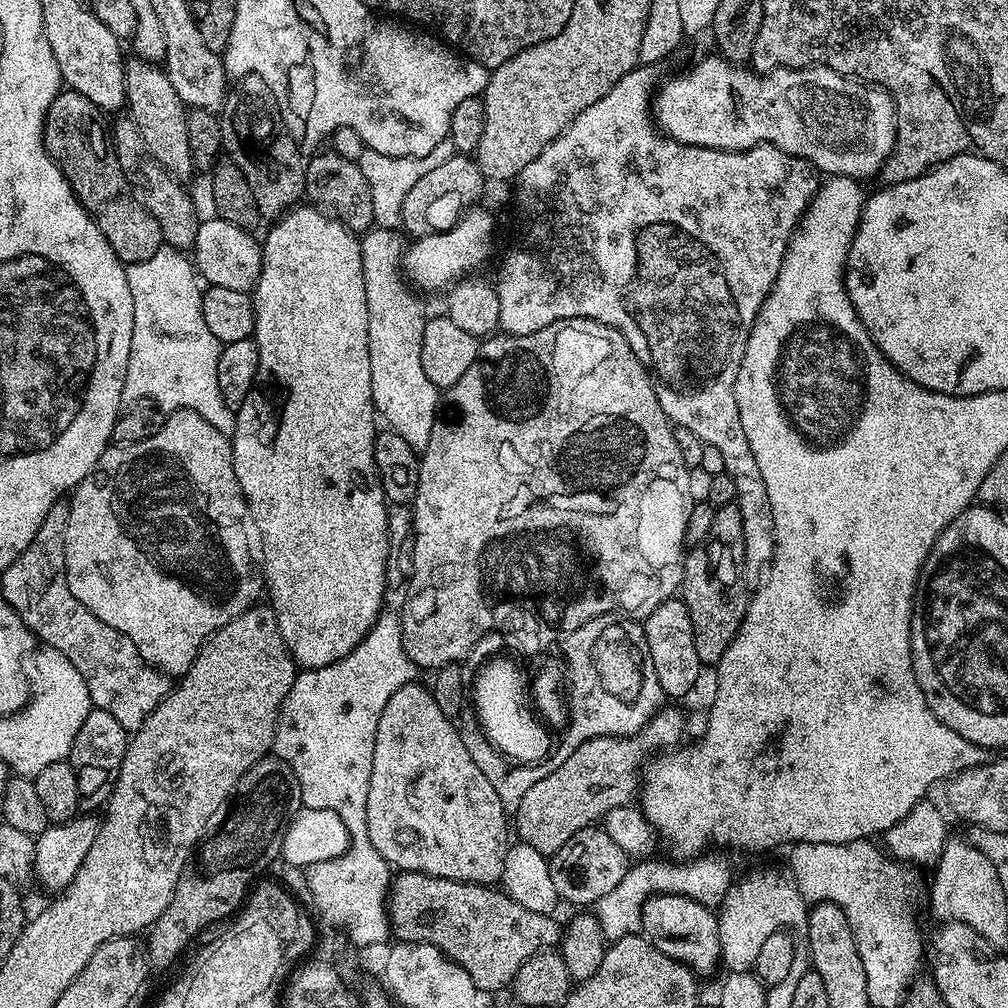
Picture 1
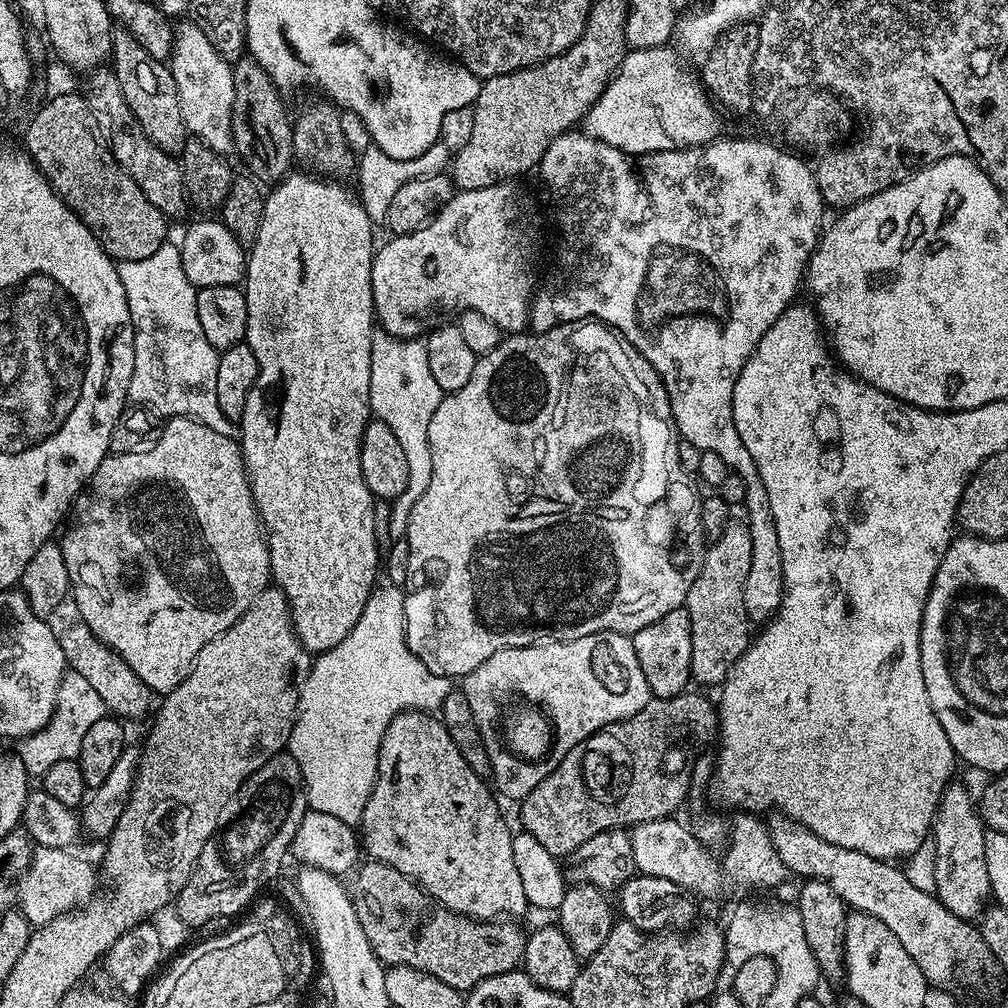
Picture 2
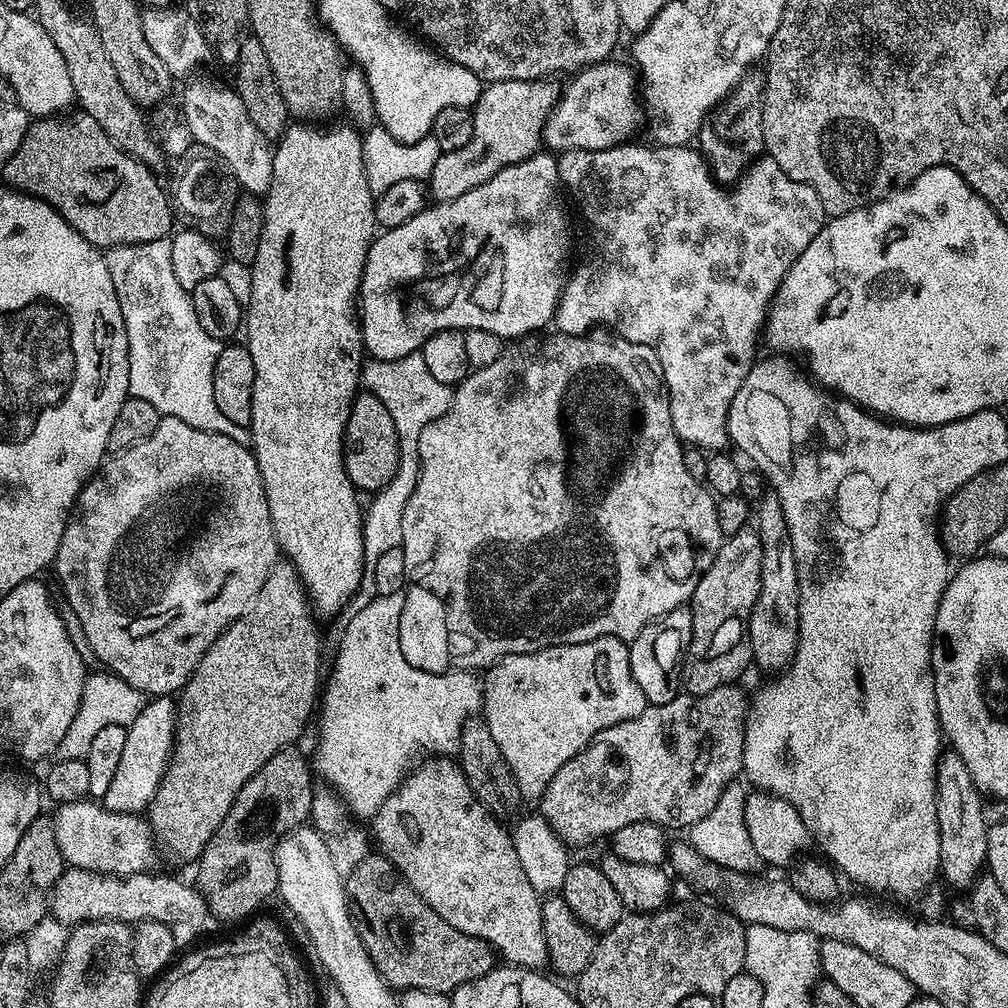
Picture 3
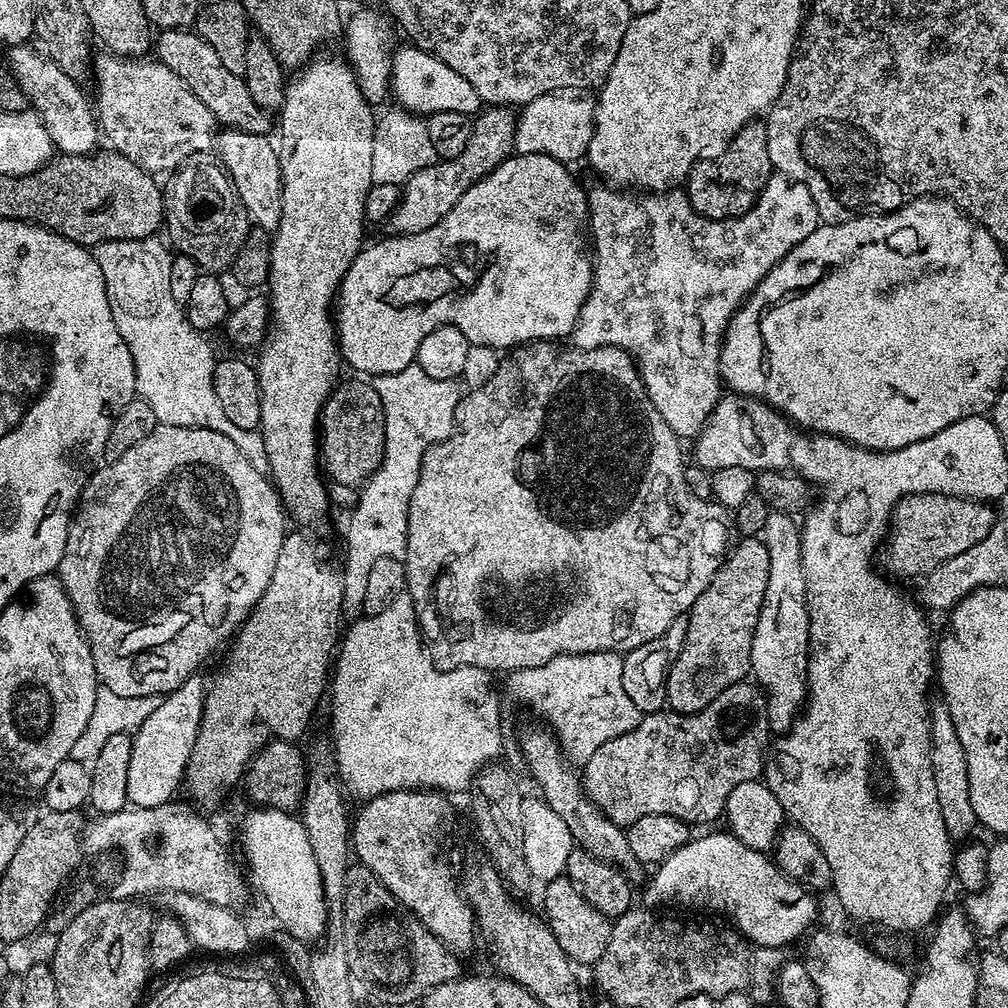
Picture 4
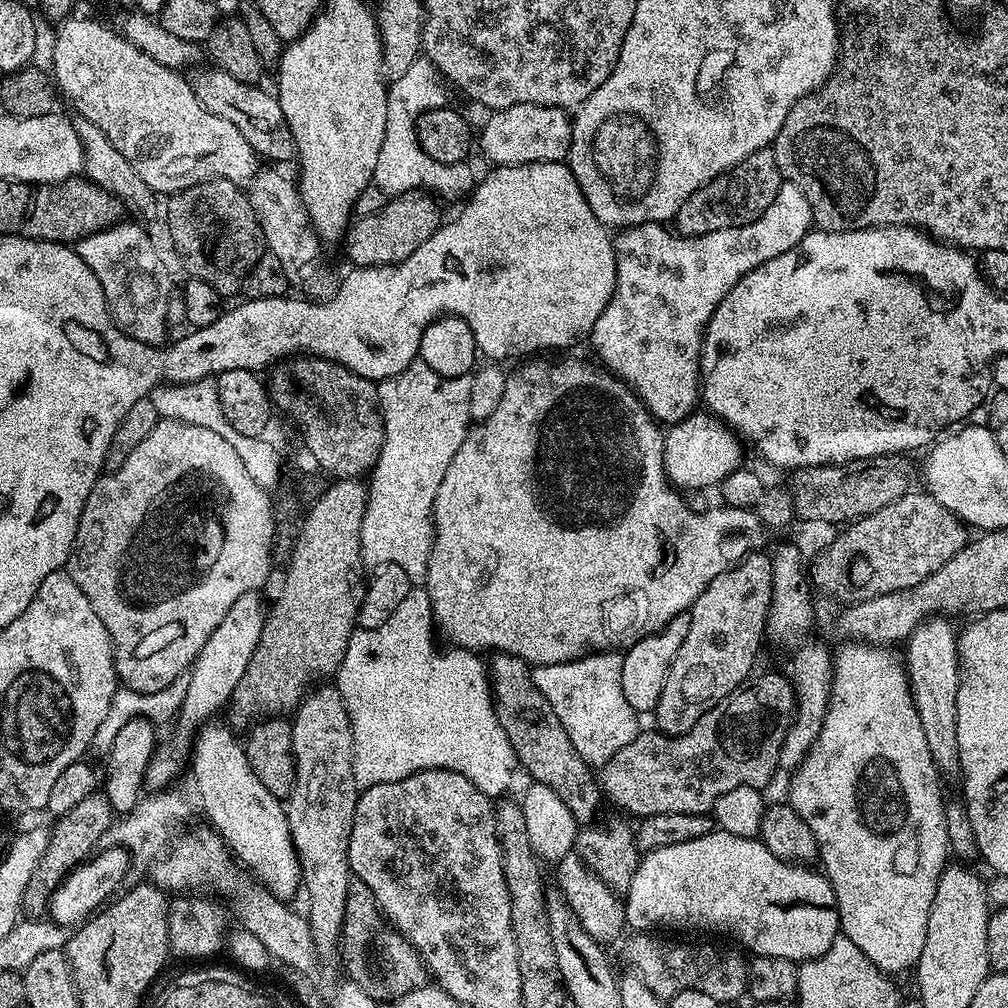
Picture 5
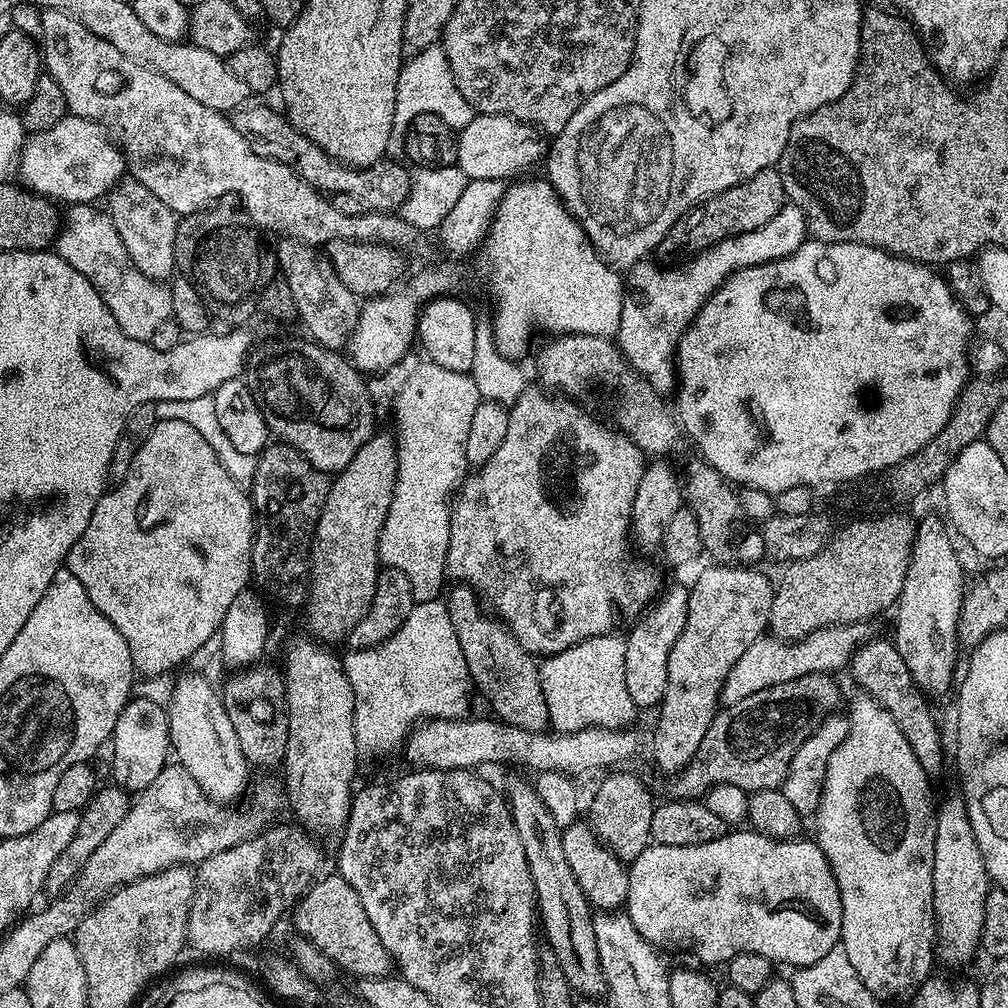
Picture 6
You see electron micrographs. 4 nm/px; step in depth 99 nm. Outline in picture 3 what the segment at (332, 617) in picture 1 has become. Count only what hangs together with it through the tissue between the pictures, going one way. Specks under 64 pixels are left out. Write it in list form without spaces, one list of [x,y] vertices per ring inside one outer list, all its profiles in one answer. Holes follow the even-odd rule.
[[[304,122],[291,125],[279,137],[272,153],[272,181],[266,193],[264,206],[264,229],[258,242],[258,258],[250,265],[252,272],[252,293],[246,296],[246,347],[250,358],[254,358],[254,402],[252,403],[252,422],[250,431],[252,453],[256,455],[260,477],[266,490],[266,502],[270,506],[270,516],[276,534],[276,542],[281,553],[286,555],[287,563],[295,566],[296,573],[304,583],[304,591],[310,597],[310,604],[321,617],[344,612],[348,601],[360,588],[364,571],[364,517],[358,489],[352,485],[344,465],[344,427],[350,418],[350,410],[362,388],[362,369],[366,363],[364,339],[360,333],[358,297],[360,279],[366,266],[368,251],[378,235],[375,218],[376,201],[374,193],[367,184],[366,170],[363,166],[363,139],[361,133],[351,123],[343,122],[337,128],[309,126]]]

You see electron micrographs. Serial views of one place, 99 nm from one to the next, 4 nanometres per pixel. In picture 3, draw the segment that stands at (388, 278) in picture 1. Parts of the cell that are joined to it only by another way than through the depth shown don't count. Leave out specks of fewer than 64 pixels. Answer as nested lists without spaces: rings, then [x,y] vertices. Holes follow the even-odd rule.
[[[411,352],[406,358],[397,360],[369,359],[362,369],[362,384],[367,391],[373,392],[390,410],[390,418],[394,418],[394,430],[398,430],[400,443],[400,461],[394,478],[385,488],[371,497],[372,505],[363,509],[364,517],[364,571],[371,574],[374,566],[378,566],[378,558],[386,554],[386,550],[401,547],[404,542],[402,534],[402,513],[406,511],[406,502],[410,502],[410,494],[414,494],[414,486],[420,477],[420,451],[418,438],[422,438],[422,430],[430,426],[439,416],[445,416],[452,405],[453,389],[447,384],[440,384],[430,369],[426,367],[420,352]]]

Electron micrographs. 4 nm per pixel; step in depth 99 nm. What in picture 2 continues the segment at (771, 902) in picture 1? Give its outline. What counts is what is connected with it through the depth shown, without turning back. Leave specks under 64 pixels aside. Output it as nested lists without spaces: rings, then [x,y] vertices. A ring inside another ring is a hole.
[[[749,902],[735,905],[732,917],[724,928],[724,959],[733,969],[737,969],[750,958],[759,955],[771,957],[776,966],[784,964],[784,976],[792,980],[796,972],[804,976],[804,992],[811,997],[816,992],[816,983],[821,983],[820,967],[806,942],[806,930],[802,930],[800,913],[795,907],[755,908]]]

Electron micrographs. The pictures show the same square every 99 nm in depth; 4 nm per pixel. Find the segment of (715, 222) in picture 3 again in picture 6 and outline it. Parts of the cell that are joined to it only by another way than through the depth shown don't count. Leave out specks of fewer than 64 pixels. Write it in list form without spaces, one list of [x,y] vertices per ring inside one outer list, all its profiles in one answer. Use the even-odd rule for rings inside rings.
[[[791,202],[785,203],[782,210],[778,210],[778,214],[774,214],[774,218],[770,218],[770,222],[766,222],[766,226],[762,226],[758,230],[750,230],[746,234],[741,236],[731,236],[725,240],[719,240],[717,244],[712,244],[706,249],[705,252],[693,255],[691,258],[685,262],[681,268],[659,268],[656,264],[648,264],[652,262],[641,262],[635,264],[634,267],[627,269],[626,272],[626,291],[624,293],[624,301],[622,302],[622,318],[620,319],[620,325],[618,330],[614,333],[615,343],[620,345],[620,351],[624,353],[624,357],[627,358],[629,364],[632,365],[632,369],[635,372],[640,373],[640,375],[646,378],[646,382],[650,382],[650,386],[654,386],[654,390],[661,394],[668,394],[668,391],[675,389],[678,384],[678,364],[674,359],[676,355],[677,348],[680,347],[680,340],[684,336],[684,332],[692,325],[693,320],[696,319],[696,315],[700,312],[700,307],[708,301],[719,289],[723,286],[726,280],[729,280],[735,272],[741,272],[744,268],[749,268],[750,266],[758,266],[759,264],[765,264],[771,260],[781,260],[786,258],[790,254],[794,254],[794,250],[798,250],[804,244],[804,241],[809,239],[808,227],[806,226],[806,218],[802,214],[802,210],[797,204]]]

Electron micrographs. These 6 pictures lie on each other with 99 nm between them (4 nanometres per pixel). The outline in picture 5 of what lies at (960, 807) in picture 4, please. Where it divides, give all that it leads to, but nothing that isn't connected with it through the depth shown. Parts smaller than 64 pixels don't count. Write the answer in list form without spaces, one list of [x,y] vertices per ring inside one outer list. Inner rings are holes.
[[[941,615],[921,621],[908,635],[902,660],[908,674],[908,689],[912,692],[912,705],[918,710],[918,722],[922,722],[922,734],[930,746],[932,761],[941,777],[960,776],[958,754],[958,682],[960,659],[958,658],[958,628],[951,619]]]

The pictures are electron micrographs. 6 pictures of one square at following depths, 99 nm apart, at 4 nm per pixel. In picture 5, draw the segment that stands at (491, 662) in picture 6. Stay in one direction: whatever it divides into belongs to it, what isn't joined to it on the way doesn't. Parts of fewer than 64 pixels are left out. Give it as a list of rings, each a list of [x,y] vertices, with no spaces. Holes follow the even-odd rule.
[[[497,652],[491,658],[492,704],[496,708],[498,722],[502,722],[506,730],[506,738],[510,738],[510,746],[514,746],[519,767],[523,771],[525,768],[535,783],[550,786],[550,790],[566,802],[577,825],[593,823],[597,819],[600,800],[602,804],[602,789],[593,769],[574,750],[574,742],[570,742],[558,714],[554,714],[554,706],[550,706],[550,702],[546,702],[546,694],[534,686],[532,668],[517,656],[505,652]]]

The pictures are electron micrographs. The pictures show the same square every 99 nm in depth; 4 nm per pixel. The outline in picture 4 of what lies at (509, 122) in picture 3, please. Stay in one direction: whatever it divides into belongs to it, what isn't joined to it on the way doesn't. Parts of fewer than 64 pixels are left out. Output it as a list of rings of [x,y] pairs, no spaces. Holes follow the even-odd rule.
[[[488,106],[475,117],[472,126],[472,137],[462,150],[454,158],[445,160],[437,159],[435,163],[418,170],[402,185],[403,196],[400,204],[393,210],[388,217],[386,224],[393,233],[405,236],[406,234],[416,234],[422,230],[430,230],[430,226],[438,226],[446,214],[486,174],[491,172],[513,155],[516,146],[516,121],[517,113],[508,106]]]

